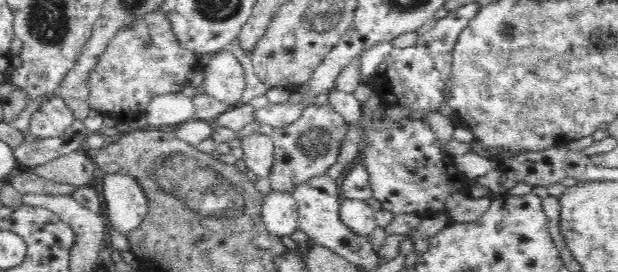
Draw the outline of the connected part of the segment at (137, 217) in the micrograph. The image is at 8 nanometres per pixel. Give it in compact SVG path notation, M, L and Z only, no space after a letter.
M105 174L102 195L106 200L108 228L126 236L144 221L148 200L143 187L131 175Z

